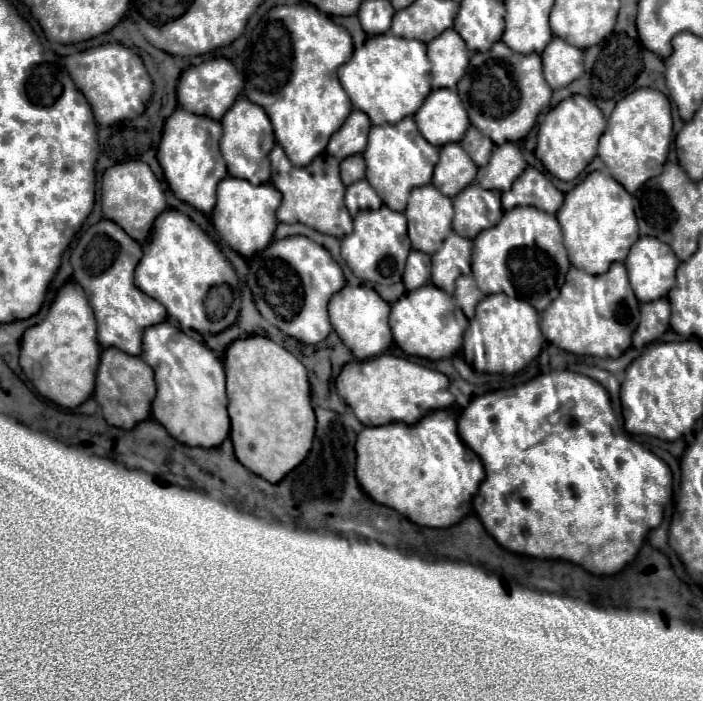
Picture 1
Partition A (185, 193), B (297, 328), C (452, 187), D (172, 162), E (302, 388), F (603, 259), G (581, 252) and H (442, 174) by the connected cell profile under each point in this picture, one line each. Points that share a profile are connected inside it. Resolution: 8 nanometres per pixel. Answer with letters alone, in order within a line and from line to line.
A D
B
C H
E
F G

